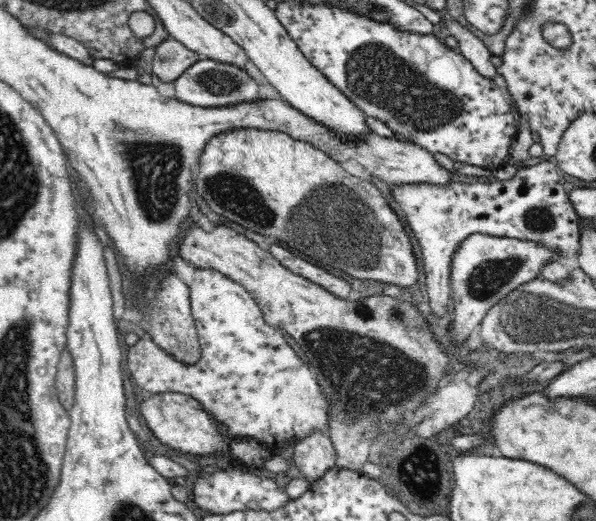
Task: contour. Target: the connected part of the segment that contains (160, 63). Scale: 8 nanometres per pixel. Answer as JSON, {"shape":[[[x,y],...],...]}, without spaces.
{"shape":[[[169,38],[157,45],[152,60],[152,74],[163,83],[175,82],[201,57],[198,52]]]}

